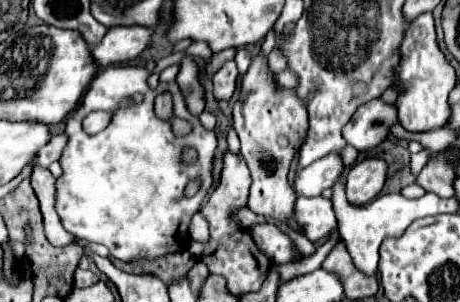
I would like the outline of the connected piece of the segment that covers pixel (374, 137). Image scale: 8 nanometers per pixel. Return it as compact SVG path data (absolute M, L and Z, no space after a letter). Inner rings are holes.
M382 99L368 101L354 113L350 123L344 127L344 139L358 151L374 149L390 135L390 127L396 123L398 111L394 105L384 103Z

